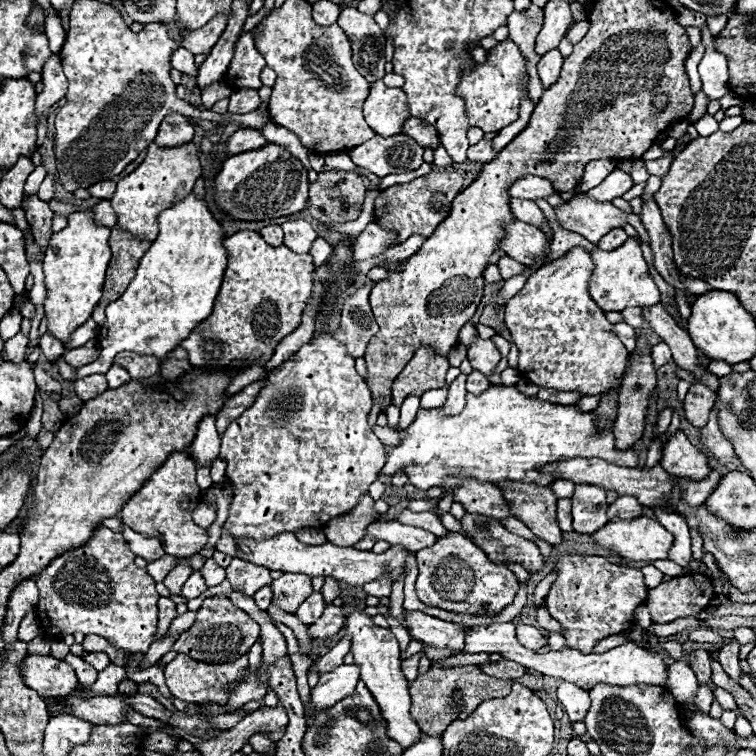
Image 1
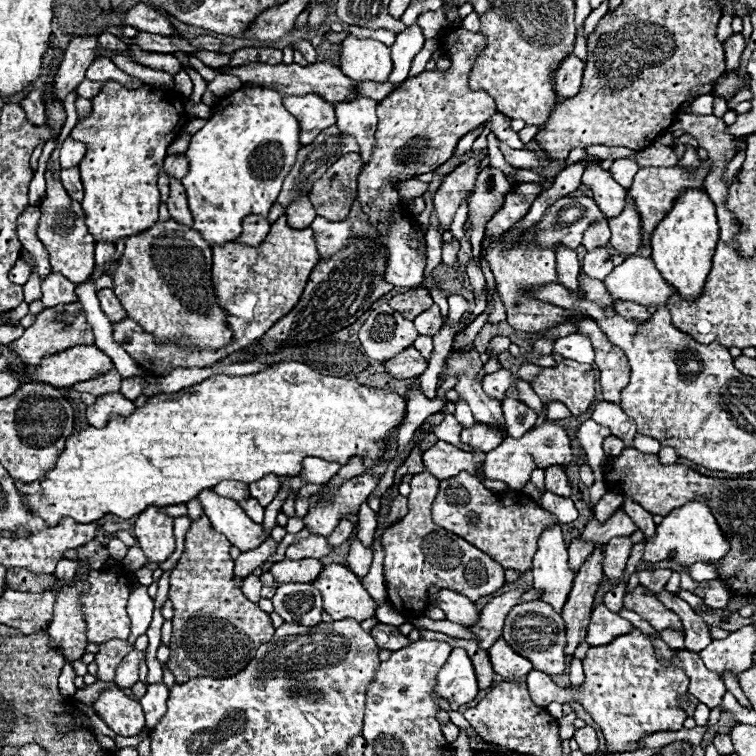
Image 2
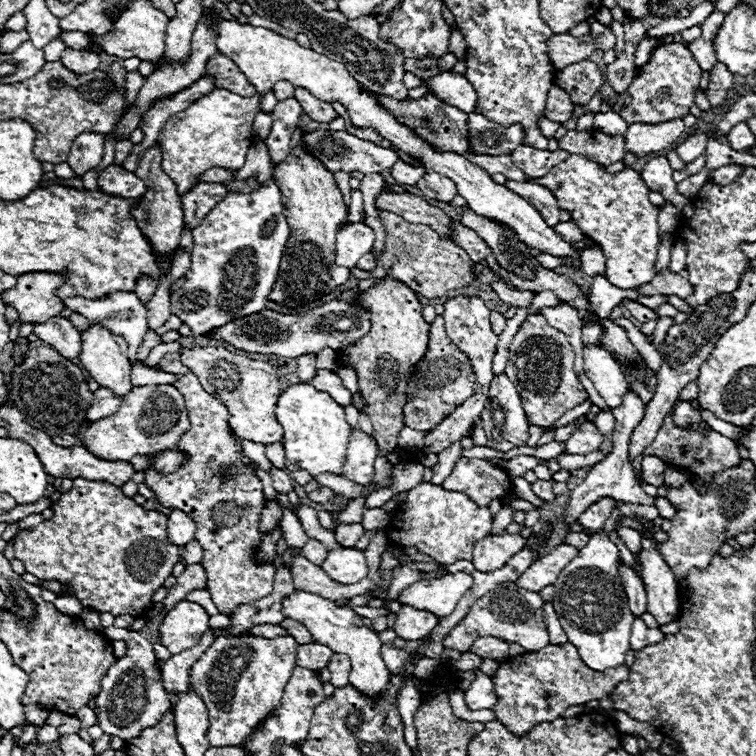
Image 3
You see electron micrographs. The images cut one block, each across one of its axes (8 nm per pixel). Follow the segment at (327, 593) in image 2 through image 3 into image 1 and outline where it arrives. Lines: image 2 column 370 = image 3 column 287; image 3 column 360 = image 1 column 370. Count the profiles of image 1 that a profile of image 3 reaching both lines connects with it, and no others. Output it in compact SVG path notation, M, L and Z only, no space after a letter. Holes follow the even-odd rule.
M352 612L348 616L348 628L346 632L352 636L352 648L354 664L360 666L360 680L368 686L374 700L382 708L382 718L386 718L386 734L402 746L402 750L410 748L416 740L422 738L420 726L410 716L410 694L408 694L408 682L400 670L400 648L394 638L394 634L388 628L374 626L370 616L364 612Z

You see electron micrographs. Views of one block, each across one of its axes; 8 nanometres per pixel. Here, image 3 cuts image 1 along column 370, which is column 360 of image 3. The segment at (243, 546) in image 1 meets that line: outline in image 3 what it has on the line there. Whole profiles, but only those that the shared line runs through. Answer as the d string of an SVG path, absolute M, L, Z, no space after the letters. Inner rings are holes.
M356 548L330 550L326 560L322 562L322 570L340 584L356 584L368 574L364 552Z

